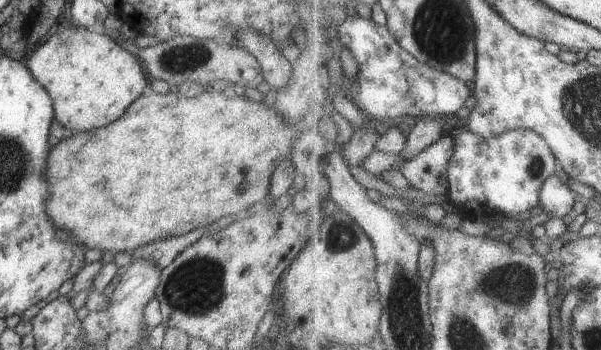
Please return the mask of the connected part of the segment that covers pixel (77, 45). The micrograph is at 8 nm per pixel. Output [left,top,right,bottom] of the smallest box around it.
[22,26,146,133]

